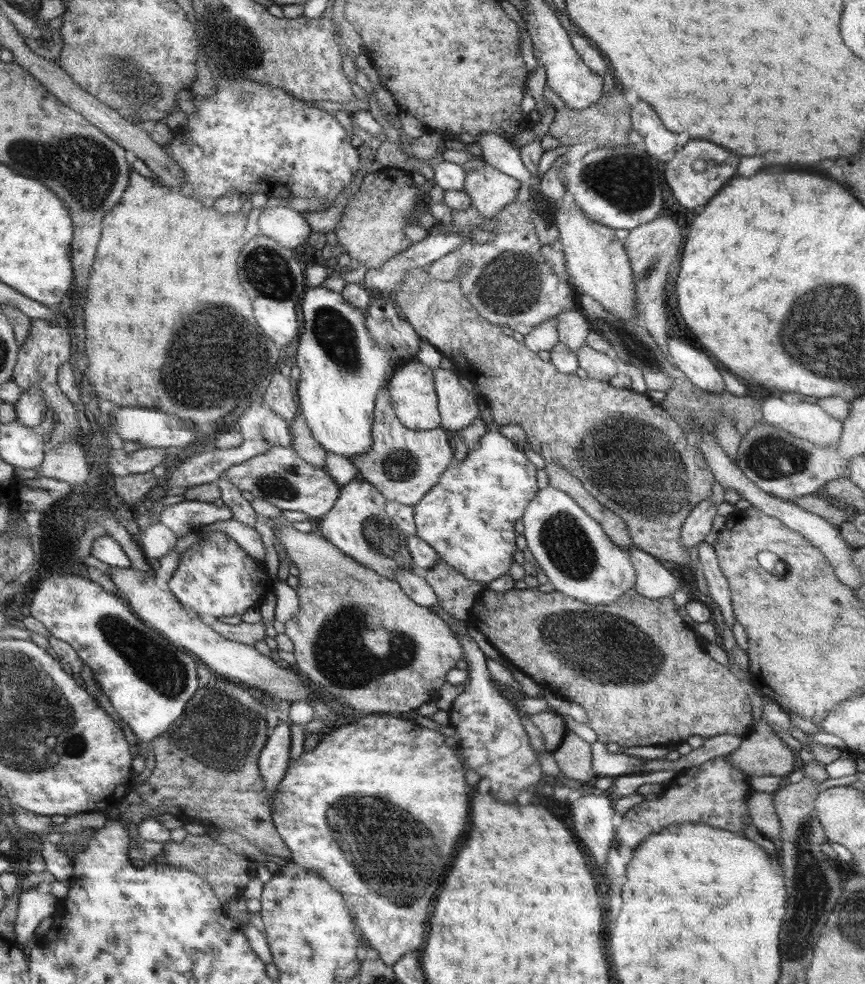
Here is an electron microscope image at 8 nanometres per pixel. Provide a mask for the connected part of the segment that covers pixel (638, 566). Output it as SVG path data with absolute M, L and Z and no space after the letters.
M632 545L627 548L632 567L636 569L636 590L650 600L672 598L672 592L680 590L680 580L660 564L657 558Z

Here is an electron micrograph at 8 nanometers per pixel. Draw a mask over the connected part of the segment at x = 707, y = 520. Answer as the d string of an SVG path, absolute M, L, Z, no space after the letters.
M718 489L715 496L698 503L686 517L681 528L681 540L687 550L704 542L704 538L712 530L712 520L716 516L721 498L721 490Z

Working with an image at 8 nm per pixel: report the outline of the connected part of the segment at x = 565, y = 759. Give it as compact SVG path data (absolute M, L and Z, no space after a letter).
M568 731L552 756L562 775L578 782L592 784L597 778L593 771L594 751L595 747L592 744L576 735L574 731Z

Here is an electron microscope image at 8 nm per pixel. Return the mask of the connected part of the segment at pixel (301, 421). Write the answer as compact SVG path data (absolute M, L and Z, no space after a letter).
M298 413L290 422L290 428L294 433L294 442L291 447L308 464L316 465L320 468L325 468L327 450L313 437L313 432L305 421L304 415Z

